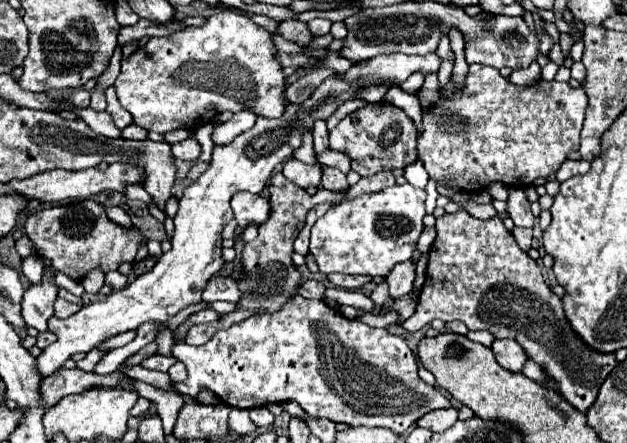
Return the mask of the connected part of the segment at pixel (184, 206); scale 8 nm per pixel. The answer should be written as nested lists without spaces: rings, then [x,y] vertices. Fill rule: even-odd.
[[[435,52],[427,56],[407,56],[407,54],[391,54],[391,56],[375,56],[371,60],[365,60],[357,66],[353,66],[349,72],[341,74],[343,78],[327,78],[309,100],[305,100],[301,106],[287,104],[287,112],[283,112],[281,118],[257,118],[255,126],[243,134],[239,134],[233,144],[227,148],[215,148],[213,160],[209,168],[183,190],[183,196],[179,200],[179,212],[175,216],[175,236],[171,238],[171,252],[165,252],[153,270],[133,278],[133,282],[127,288],[113,290],[105,300],[83,306],[77,314],[69,318],[49,318],[49,330],[57,334],[57,342],[47,346],[43,354],[37,358],[37,366],[43,376],[55,374],[65,360],[71,358],[71,354],[77,352],[89,352],[99,342],[107,340],[107,336],[117,336],[127,330],[135,330],[143,322],[165,322],[173,318],[179,310],[183,310],[189,304],[201,302],[201,292],[211,276],[215,276],[225,260],[221,256],[221,230],[223,226],[233,218],[233,210],[229,206],[235,192],[247,190],[253,194],[259,194],[275,166],[281,162],[287,162],[293,156],[293,150],[301,146],[301,136],[305,128],[313,128],[315,120],[327,120],[331,112],[343,102],[351,100],[355,92],[363,90],[353,86],[355,78],[393,78],[399,84],[405,82],[413,72],[421,70],[437,72],[439,70],[439,56]]]

